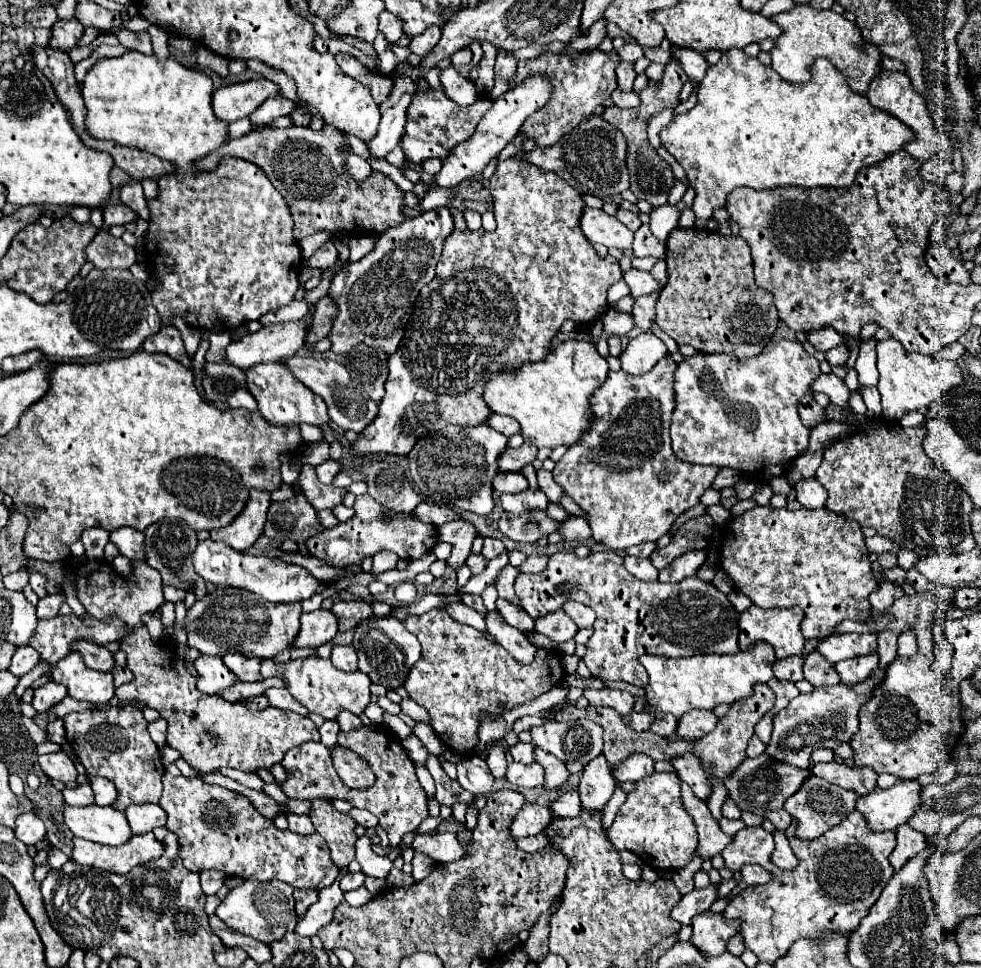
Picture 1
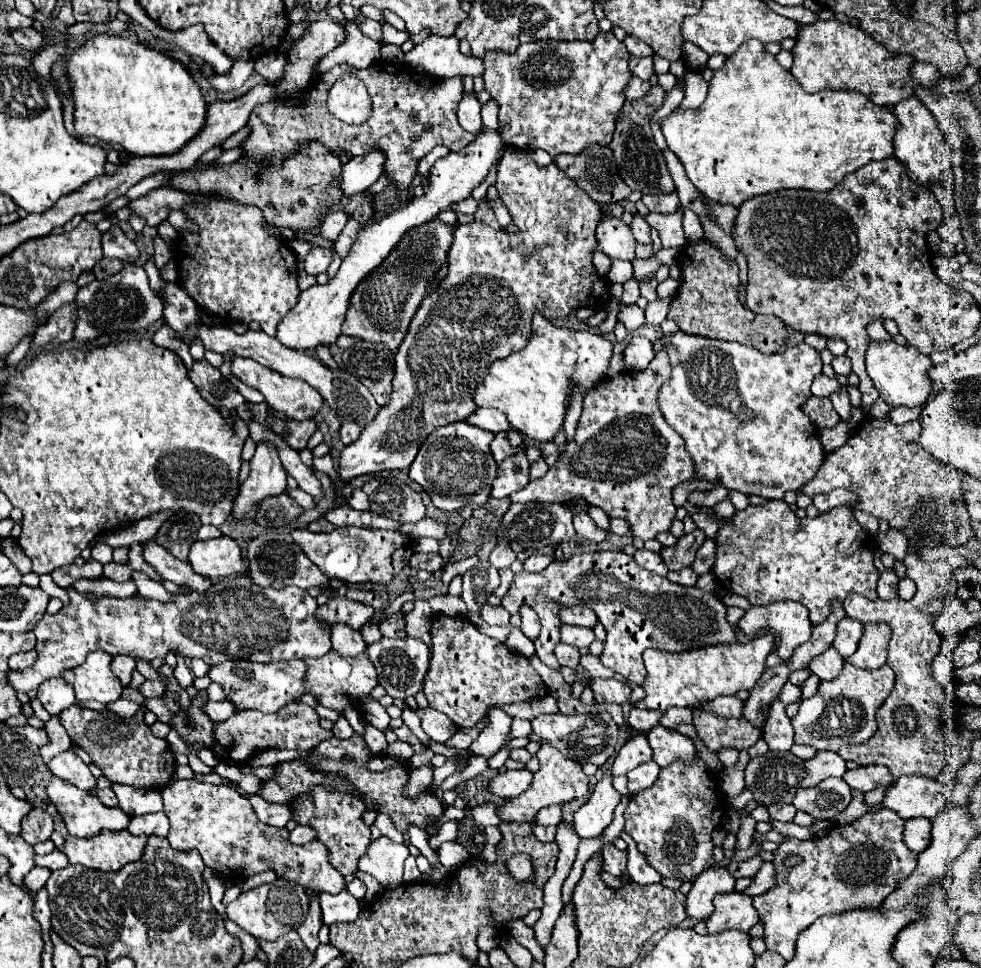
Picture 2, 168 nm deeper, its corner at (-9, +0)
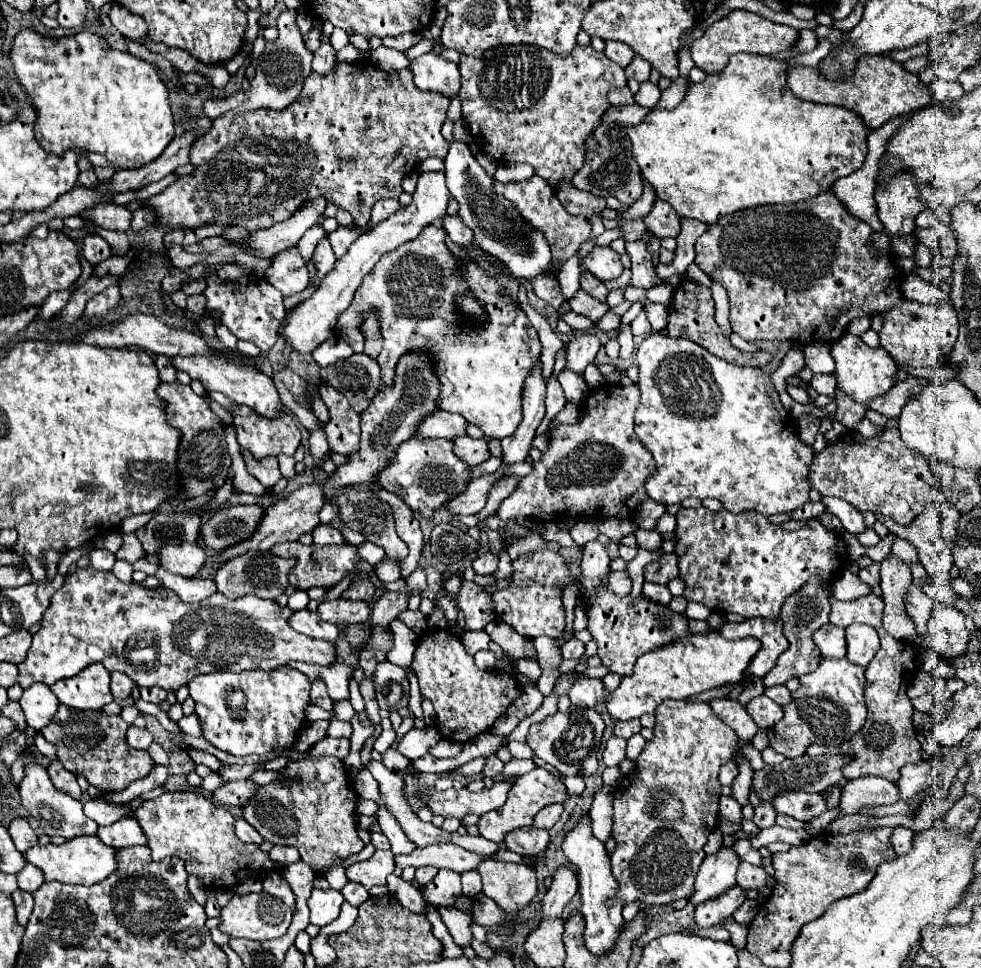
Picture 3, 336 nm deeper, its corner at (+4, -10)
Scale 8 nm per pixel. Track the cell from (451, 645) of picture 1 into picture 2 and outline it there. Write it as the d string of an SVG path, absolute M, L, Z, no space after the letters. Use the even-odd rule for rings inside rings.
M434 617L432 651L434 657L424 679L424 695L430 707L448 715L458 727L470 729L480 723L490 705L540 699L548 693L528 659L510 653L498 641L482 635L468 617Z

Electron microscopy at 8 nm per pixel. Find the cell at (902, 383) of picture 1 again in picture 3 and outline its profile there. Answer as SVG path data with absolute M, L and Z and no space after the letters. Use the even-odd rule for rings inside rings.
M845 333L839 341L831 345L831 355L837 363L837 369L835 369L837 385L857 403L867 405L867 401L873 401L873 397L885 395L897 383L899 365L895 363L895 359L883 347L871 349L851 333Z

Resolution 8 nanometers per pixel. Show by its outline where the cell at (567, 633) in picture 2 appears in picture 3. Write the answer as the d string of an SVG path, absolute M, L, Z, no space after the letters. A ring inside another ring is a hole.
M569 639L565 645L563 645L563 657L565 659L579 659L585 651L585 645L579 641L579 639Z

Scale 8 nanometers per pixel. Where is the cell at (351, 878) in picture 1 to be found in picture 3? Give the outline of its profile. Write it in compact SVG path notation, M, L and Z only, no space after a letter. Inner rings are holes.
M347 883L343 889L341 889L341 895L345 897L347 903L351 903L353 907L359 907L361 903L365 903L369 899L369 893L363 885L357 885L357 883Z

